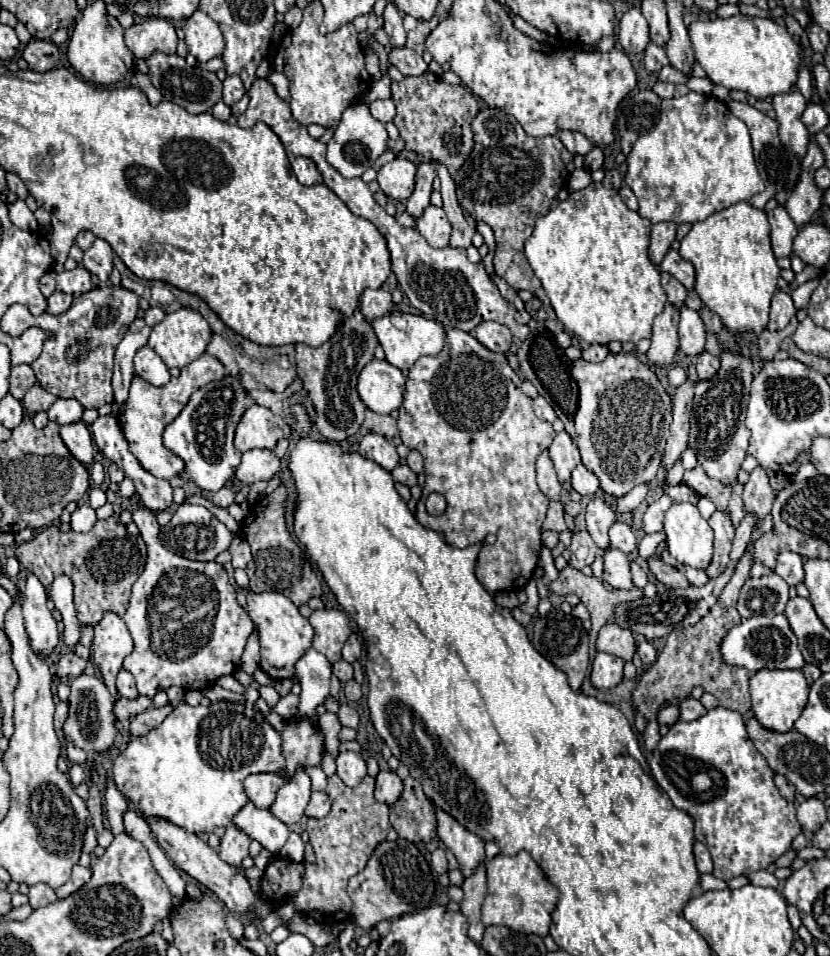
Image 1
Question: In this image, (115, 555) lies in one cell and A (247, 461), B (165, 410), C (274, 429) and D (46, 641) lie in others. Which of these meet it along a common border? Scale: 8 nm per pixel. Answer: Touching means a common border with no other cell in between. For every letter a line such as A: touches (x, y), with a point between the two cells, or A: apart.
A: apart
B: apart
C: apart
D: touches (40, 582)

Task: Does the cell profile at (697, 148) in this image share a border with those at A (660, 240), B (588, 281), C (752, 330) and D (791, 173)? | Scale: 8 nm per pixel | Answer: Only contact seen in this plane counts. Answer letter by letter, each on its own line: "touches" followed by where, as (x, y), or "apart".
A: touches (665, 221)
B: touches (643, 217)
C: touches (720, 210)
D: touches (752, 152)

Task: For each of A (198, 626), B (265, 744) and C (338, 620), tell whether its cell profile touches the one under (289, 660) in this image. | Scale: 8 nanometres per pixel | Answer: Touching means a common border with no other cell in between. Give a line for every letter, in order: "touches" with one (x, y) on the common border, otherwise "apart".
A: touches (249, 617)
B: apart
C: touches (313, 631)

